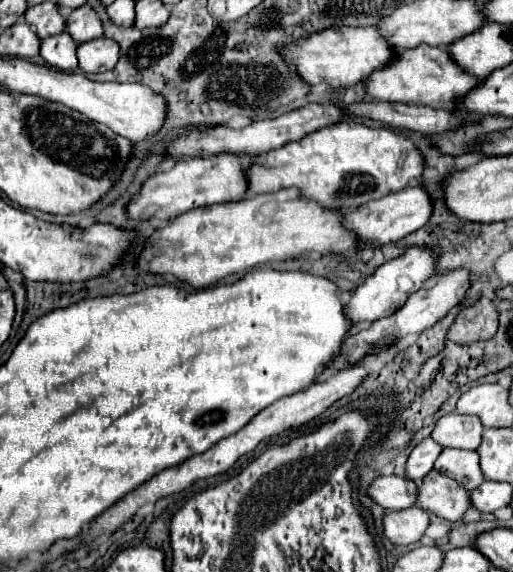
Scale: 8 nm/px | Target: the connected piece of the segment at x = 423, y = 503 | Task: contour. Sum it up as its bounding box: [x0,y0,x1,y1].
[417,470,471,522]

